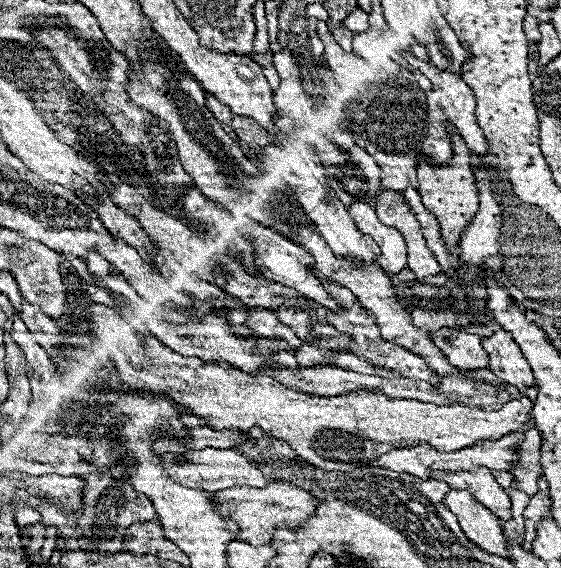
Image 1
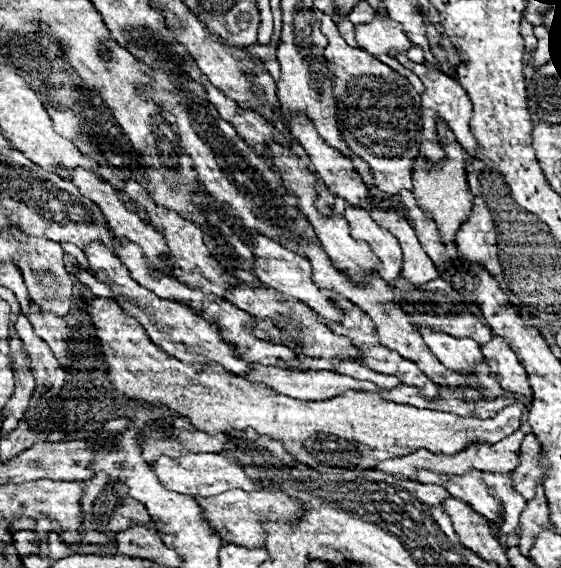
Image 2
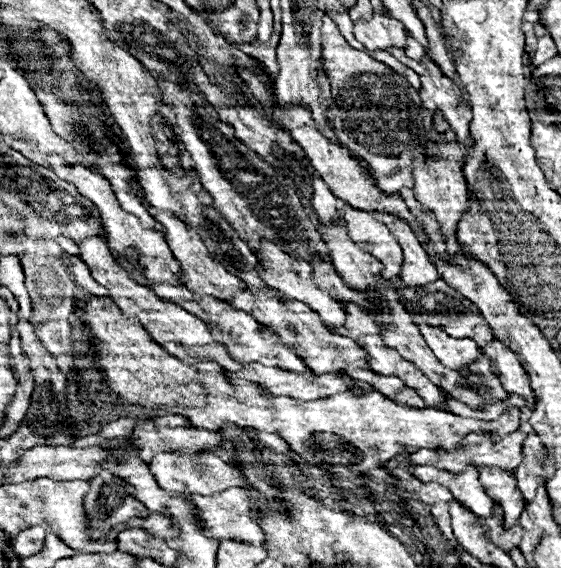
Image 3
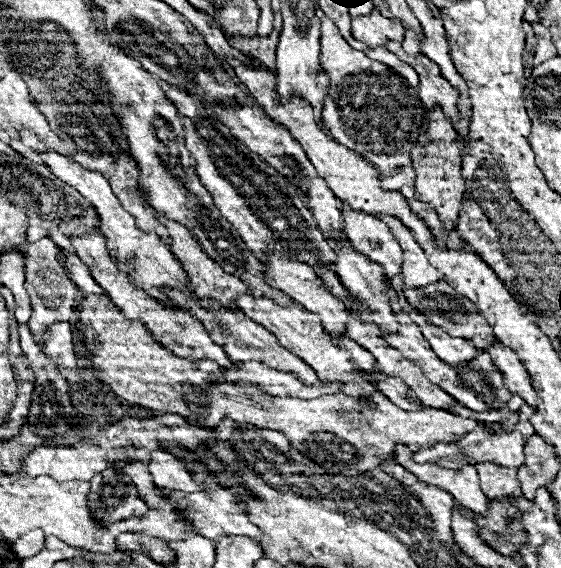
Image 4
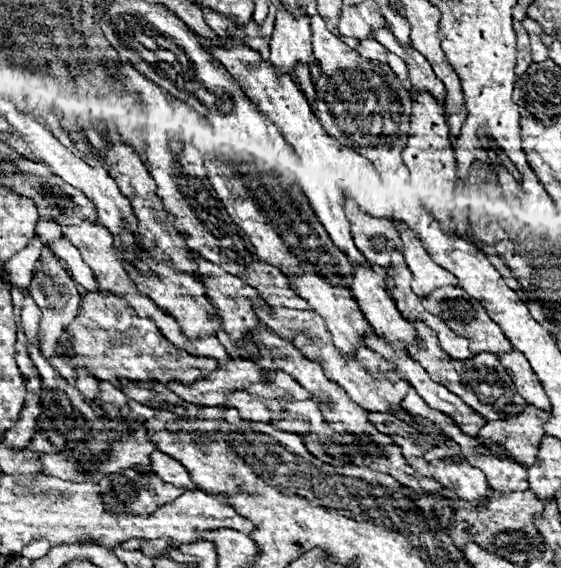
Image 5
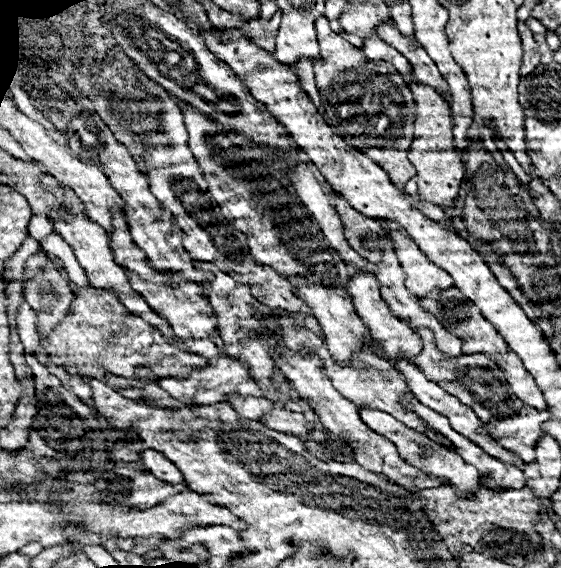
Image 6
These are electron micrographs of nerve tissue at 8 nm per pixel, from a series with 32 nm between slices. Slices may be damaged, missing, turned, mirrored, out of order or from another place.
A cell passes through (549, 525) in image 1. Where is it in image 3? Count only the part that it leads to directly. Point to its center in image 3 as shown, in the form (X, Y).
(555, 556)

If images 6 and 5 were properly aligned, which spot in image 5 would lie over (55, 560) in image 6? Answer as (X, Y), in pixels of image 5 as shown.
(61, 561)

